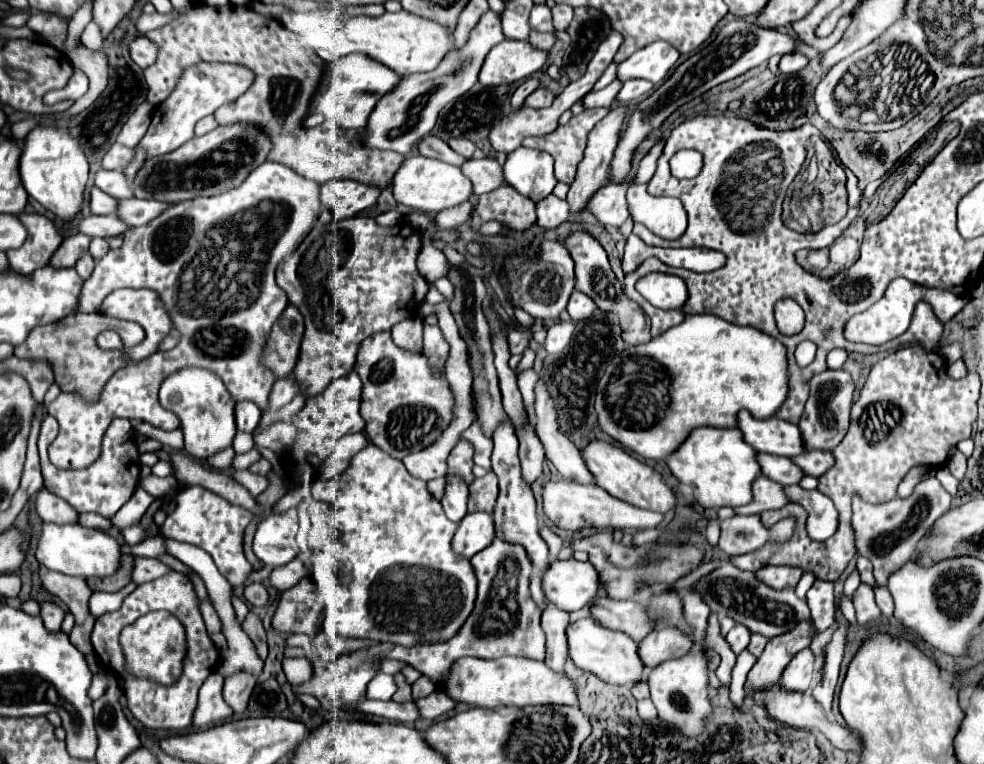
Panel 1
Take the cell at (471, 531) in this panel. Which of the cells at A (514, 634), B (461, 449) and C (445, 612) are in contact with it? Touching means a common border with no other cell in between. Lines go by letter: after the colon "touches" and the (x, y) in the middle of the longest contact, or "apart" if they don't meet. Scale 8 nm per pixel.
A: touches (483, 548)
B: apart
C: touches (453, 550)

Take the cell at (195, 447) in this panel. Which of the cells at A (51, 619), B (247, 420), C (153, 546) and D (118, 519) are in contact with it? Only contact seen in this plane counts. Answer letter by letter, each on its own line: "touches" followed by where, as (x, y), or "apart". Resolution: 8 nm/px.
A: apart
B: touches (234, 416)
C: apart
D: apart

